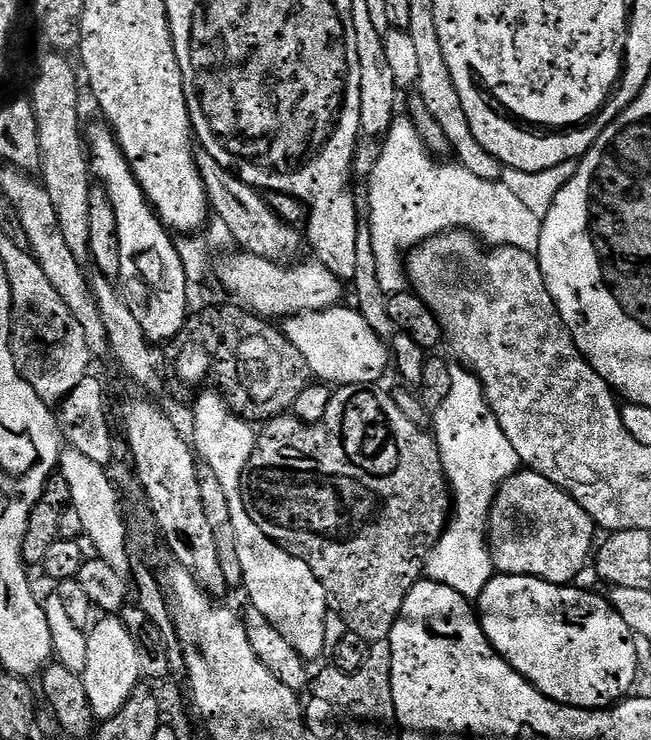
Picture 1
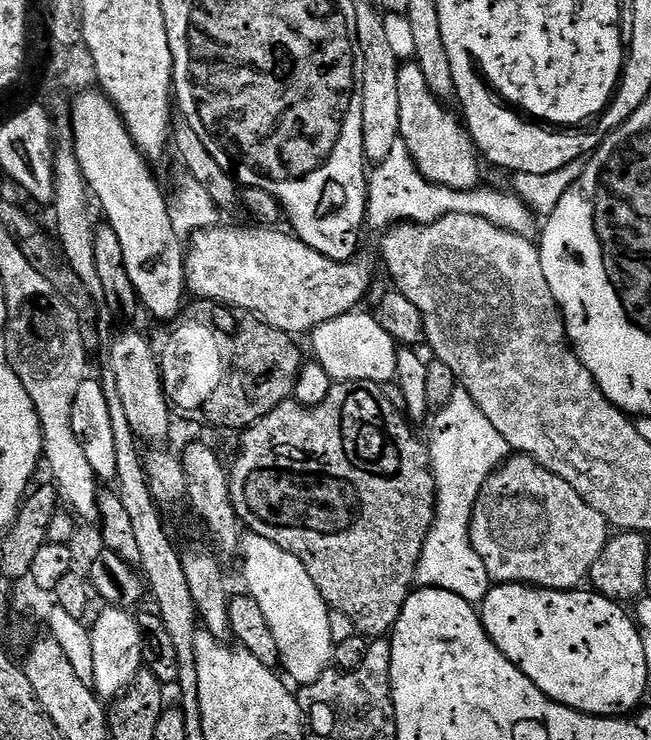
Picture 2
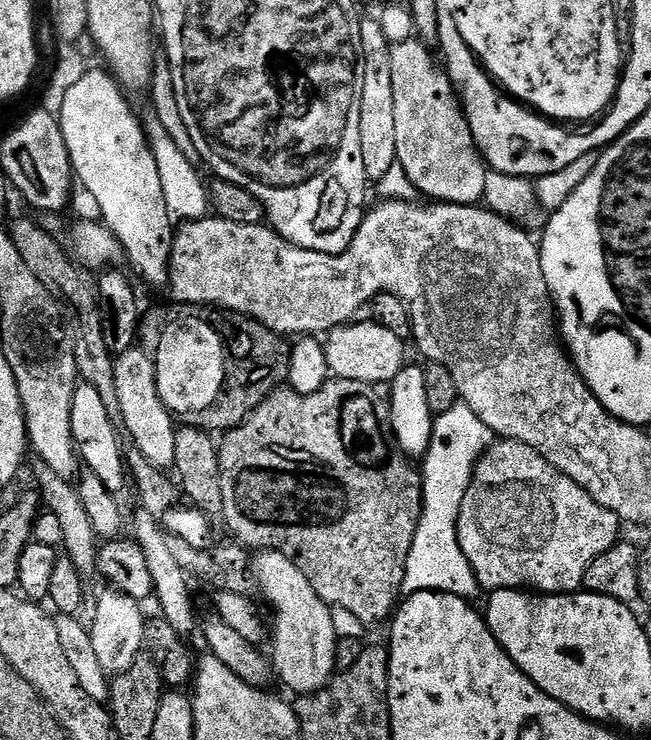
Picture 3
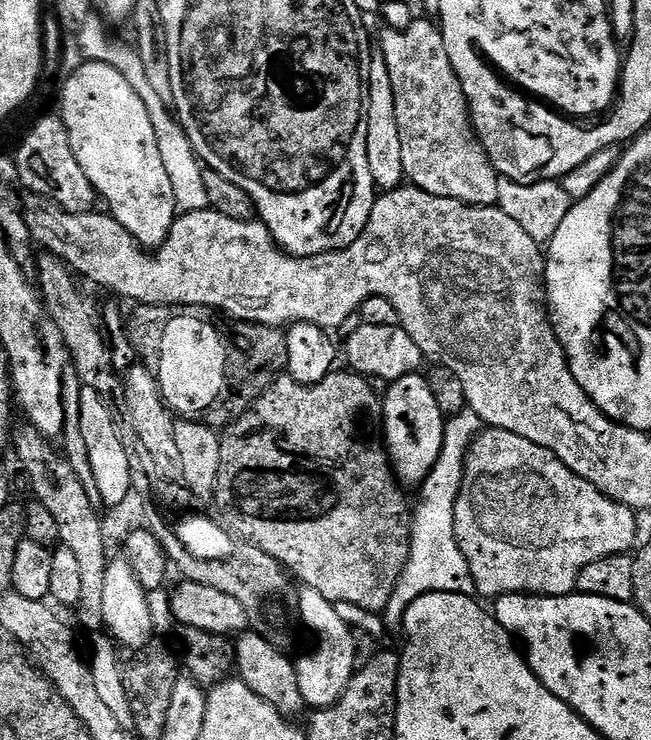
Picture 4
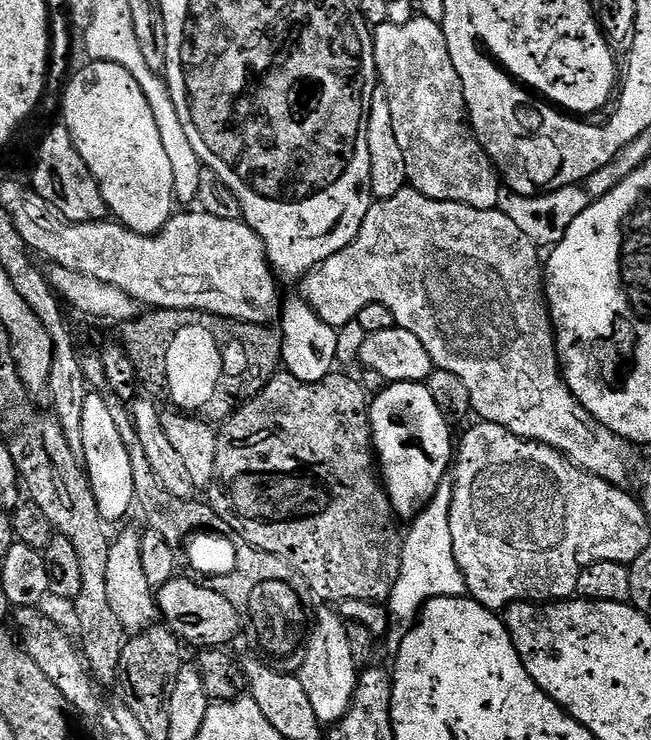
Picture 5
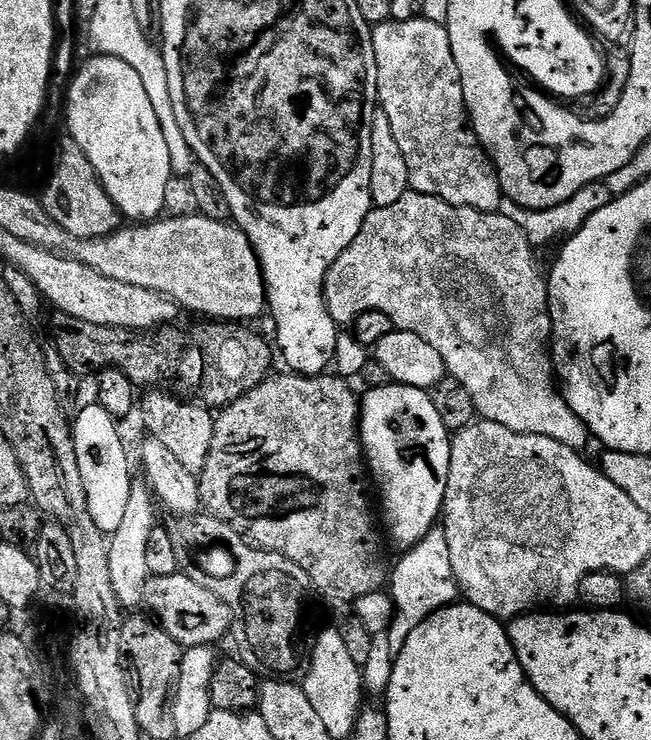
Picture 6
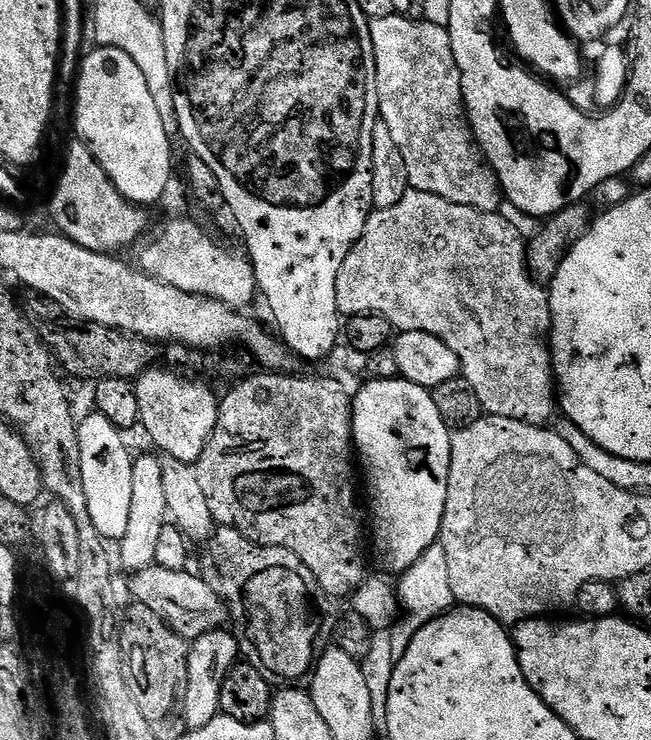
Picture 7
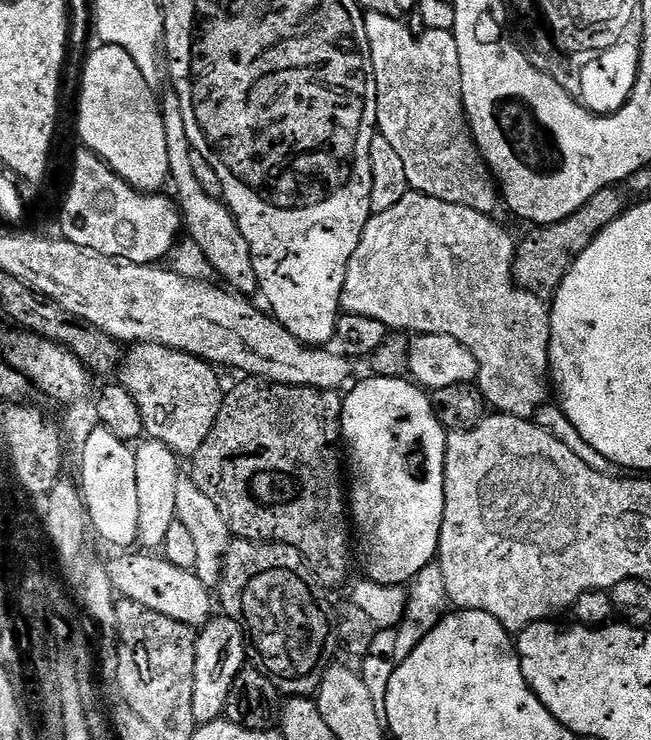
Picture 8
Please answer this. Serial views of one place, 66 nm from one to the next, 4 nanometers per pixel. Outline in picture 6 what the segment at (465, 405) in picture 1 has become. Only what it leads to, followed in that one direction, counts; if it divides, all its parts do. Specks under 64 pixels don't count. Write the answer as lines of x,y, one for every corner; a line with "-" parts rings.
443,527
431,528
412,548
403,553
404,556
396,564
396,569
390,572
390,595
394,615
392,625
386,633
388,640
389,657
395,658
402,654
402,646
406,646
406,638
422,626
430,614
434,614
438,609
445,608
448,604
455,604
458,600
458,589
454,578
454,566
450,566
450,545
446,543
446,534

